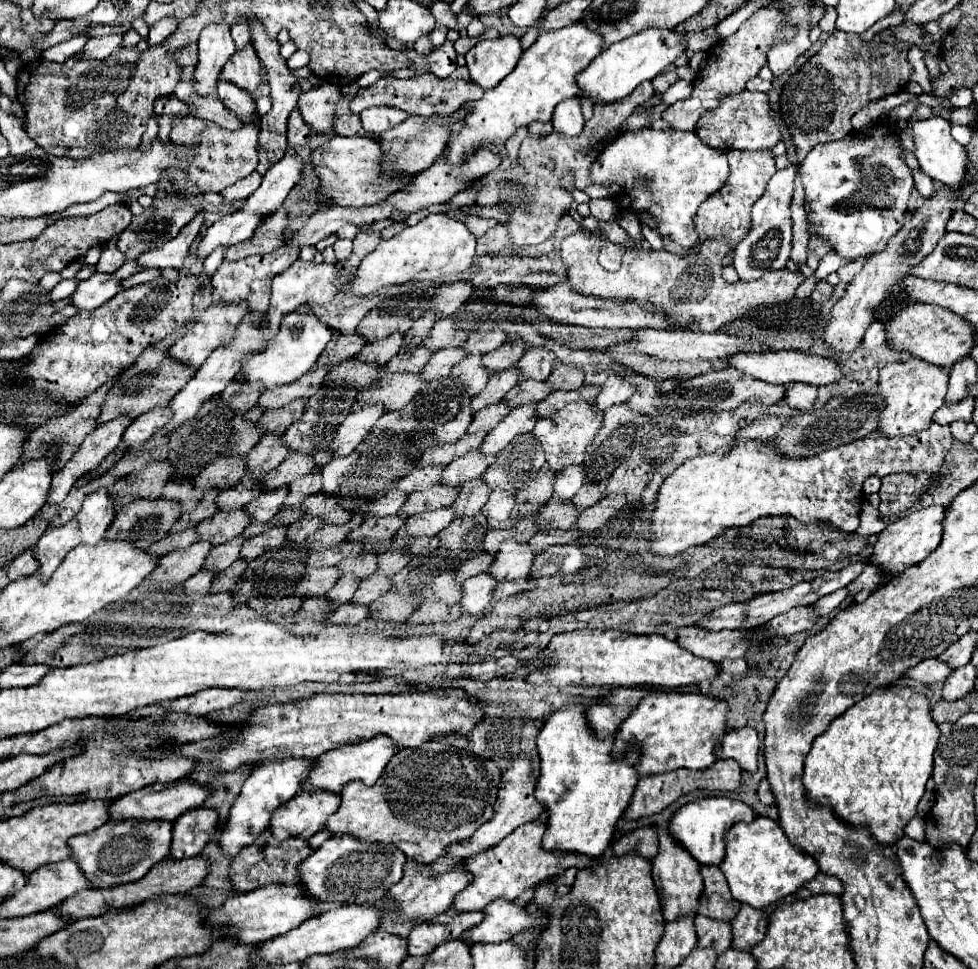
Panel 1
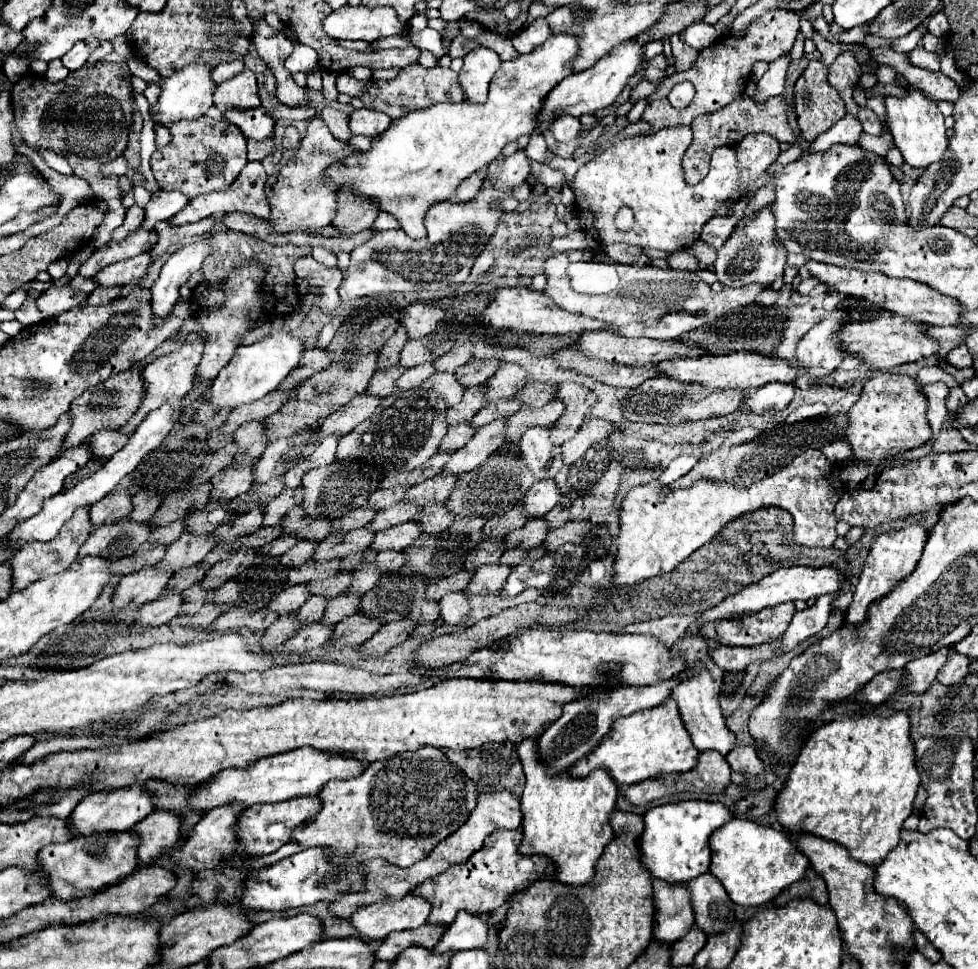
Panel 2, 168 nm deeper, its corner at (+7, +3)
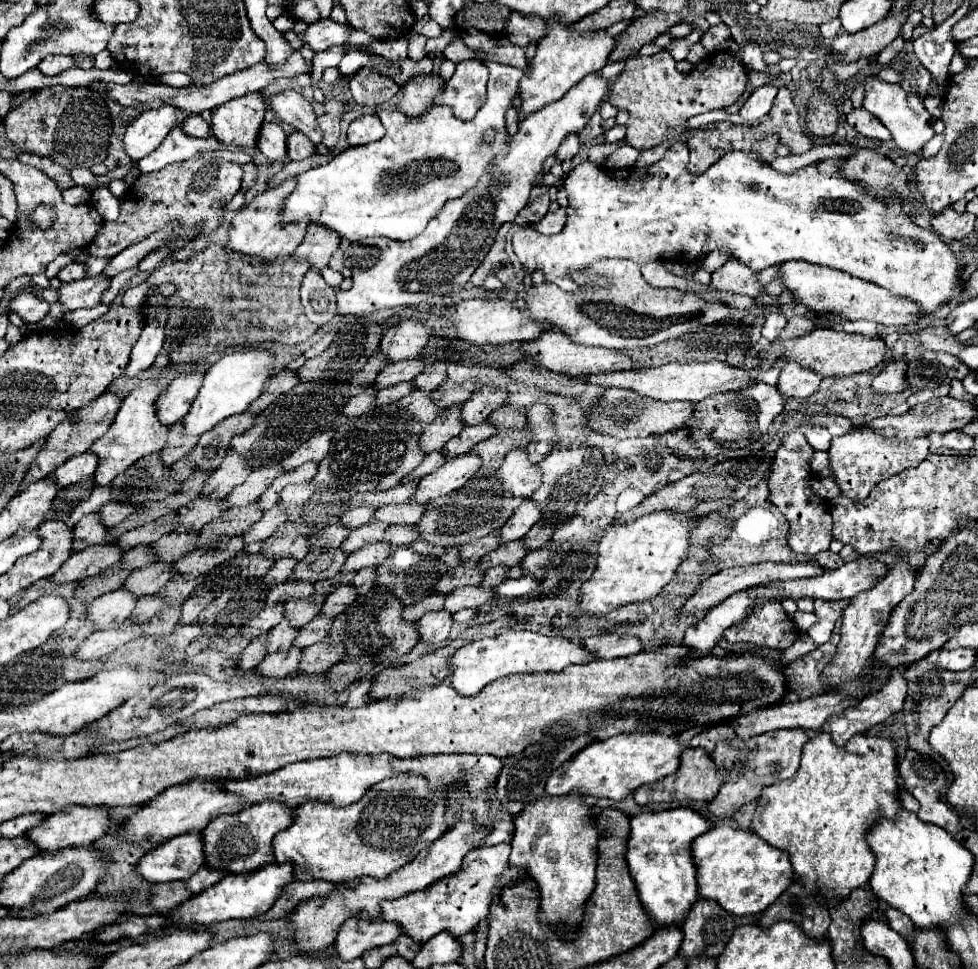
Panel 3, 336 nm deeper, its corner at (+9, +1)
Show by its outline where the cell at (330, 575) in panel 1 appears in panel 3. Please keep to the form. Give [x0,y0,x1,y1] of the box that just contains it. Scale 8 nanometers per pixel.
[244,602,284,638]

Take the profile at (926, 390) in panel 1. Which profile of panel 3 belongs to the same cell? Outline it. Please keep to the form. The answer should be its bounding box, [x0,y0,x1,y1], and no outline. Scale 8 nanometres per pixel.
[828,426,930,500]

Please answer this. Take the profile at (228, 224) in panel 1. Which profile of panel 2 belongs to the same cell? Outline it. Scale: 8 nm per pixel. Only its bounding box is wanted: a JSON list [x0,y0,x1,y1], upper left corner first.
[150,234,212,326]

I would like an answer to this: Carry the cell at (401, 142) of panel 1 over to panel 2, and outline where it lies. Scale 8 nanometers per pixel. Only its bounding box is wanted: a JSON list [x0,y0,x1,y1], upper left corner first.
[332,190,378,236]

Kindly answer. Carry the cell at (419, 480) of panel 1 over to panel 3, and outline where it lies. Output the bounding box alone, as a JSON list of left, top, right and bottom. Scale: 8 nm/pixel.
[342,506,376,528]

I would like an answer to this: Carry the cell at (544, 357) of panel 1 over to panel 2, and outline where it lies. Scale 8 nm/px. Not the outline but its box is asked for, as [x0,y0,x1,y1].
[486,364,526,402]

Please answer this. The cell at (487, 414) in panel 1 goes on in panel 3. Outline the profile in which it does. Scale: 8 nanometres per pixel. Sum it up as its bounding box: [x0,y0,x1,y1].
[404,450,446,482]

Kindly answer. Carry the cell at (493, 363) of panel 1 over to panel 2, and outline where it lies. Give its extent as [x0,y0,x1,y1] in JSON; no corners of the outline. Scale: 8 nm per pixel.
[456,360,500,388]

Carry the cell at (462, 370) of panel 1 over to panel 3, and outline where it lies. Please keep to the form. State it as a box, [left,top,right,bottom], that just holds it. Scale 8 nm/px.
[400,388,440,424]

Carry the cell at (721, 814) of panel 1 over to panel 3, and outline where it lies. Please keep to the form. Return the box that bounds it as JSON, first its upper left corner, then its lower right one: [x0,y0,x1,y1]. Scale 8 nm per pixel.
[628,808,710,926]

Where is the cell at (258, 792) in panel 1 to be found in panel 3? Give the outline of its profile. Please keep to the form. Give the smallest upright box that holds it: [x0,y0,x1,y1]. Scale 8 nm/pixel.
[138,832,206,882]

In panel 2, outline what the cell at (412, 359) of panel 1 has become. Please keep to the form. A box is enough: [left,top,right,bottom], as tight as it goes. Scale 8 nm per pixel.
[366,366,404,398]

